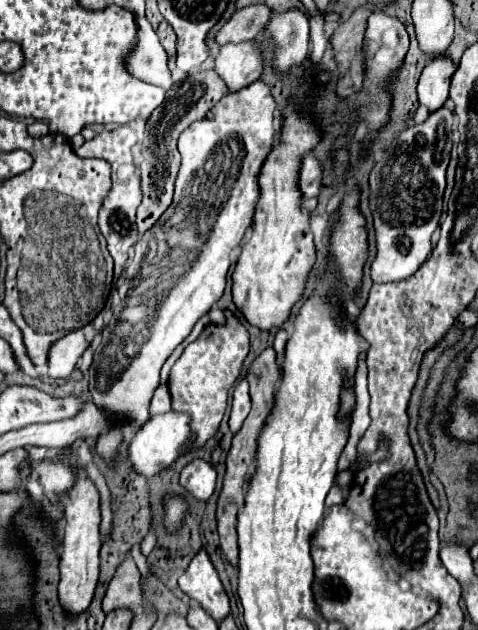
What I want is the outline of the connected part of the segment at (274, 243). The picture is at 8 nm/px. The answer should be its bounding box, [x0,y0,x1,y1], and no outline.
[232,109,318,329]

